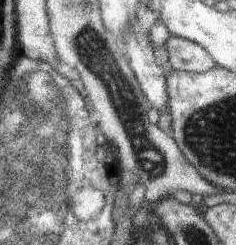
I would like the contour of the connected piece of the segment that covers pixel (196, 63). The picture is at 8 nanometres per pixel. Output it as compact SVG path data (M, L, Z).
M171 35L165 47L169 54L166 68L177 71L208 72L217 67L209 52L198 43Z

